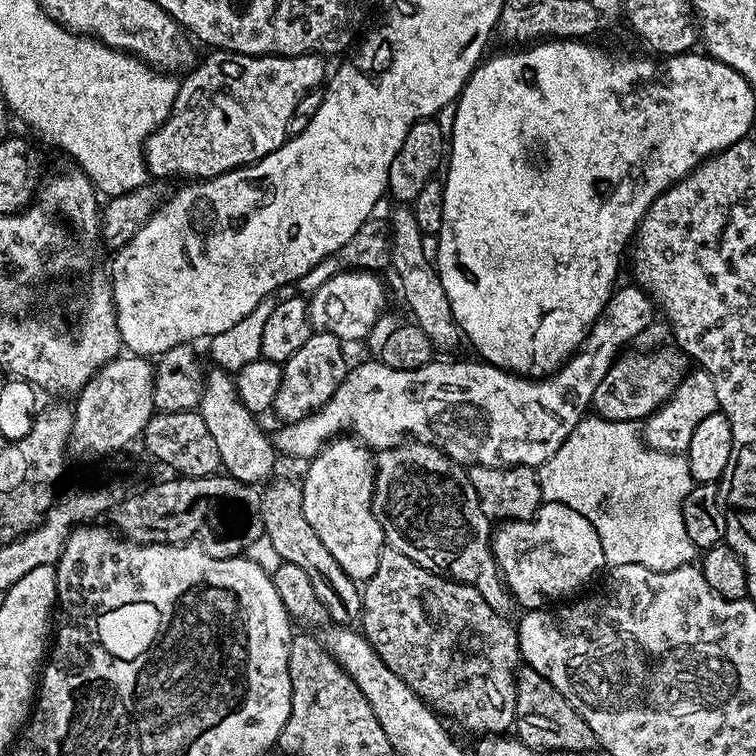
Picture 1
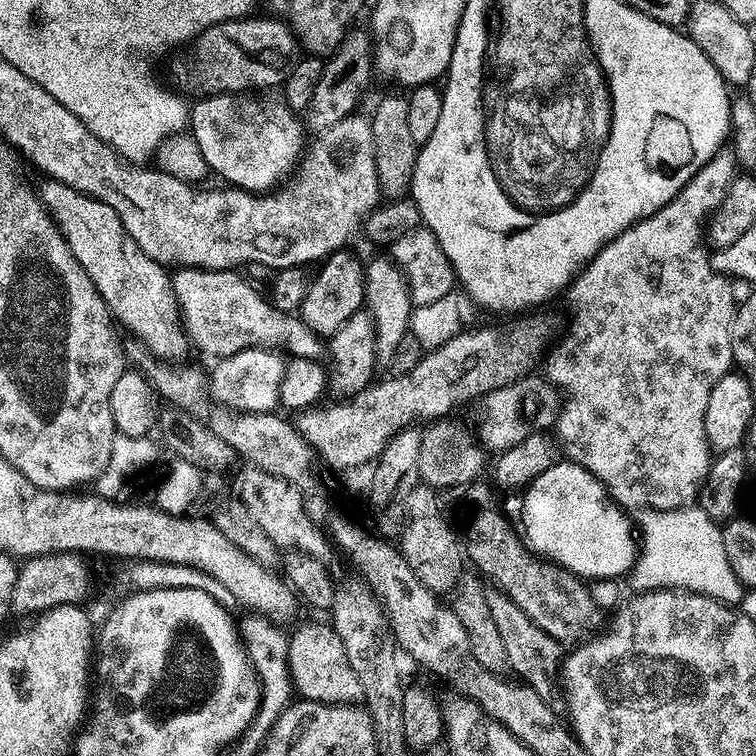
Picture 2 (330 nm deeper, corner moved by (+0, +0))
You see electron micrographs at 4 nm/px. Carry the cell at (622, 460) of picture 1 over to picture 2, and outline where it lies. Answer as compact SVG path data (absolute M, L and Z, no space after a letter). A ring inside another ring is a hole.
M689 506L666 512L648 510L641 516L644 517L640 524L638 520L638 528L642 533L642 547L630 573L633 593L683 590L709 596L719 604L736 606L741 603L746 589L730 568L721 525L709 518L703 508Z

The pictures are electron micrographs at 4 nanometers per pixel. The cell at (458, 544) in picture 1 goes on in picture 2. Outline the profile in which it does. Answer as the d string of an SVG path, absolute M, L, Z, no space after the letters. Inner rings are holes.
M503 594L489 595L490 614L494 614L494 622L498 622L498 634L502 634L502 646L506 646L507 667L517 672L519 679L542 697L543 700L556 702L562 696L562 645L546 630L534 626L522 610Z

